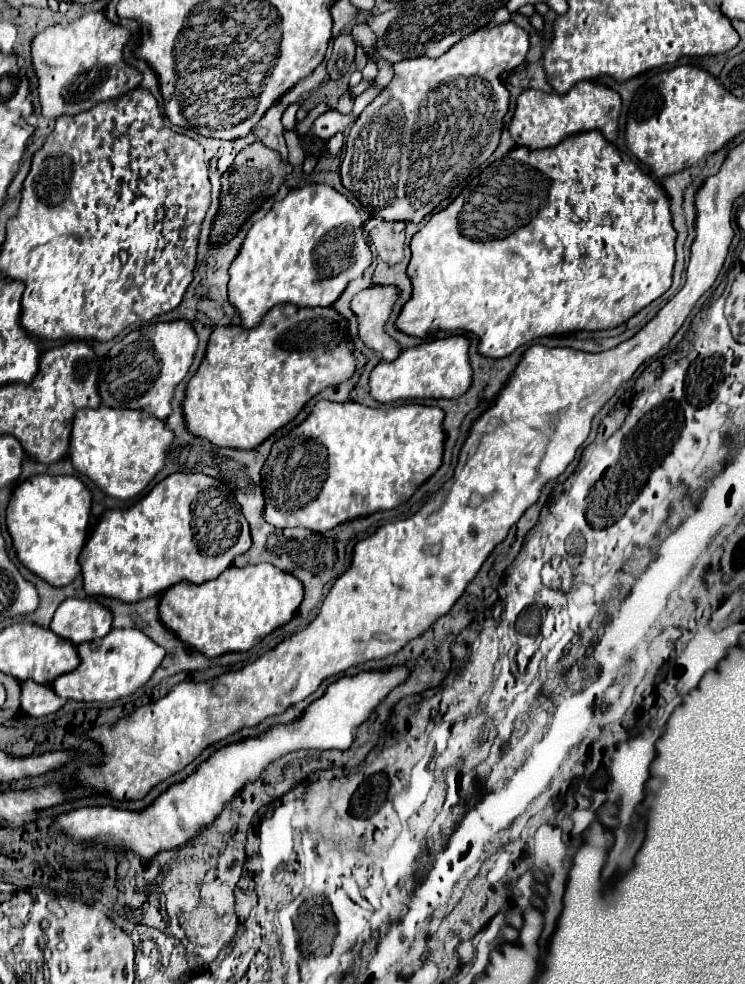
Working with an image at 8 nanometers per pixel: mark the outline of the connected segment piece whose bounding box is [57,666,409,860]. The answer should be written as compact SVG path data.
M395 666L391 670L383 672L361 672L357 676L341 678L339 682L331 684L323 698L313 702L305 716L289 726L275 726L267 732L263 732L257 738L249 738L237 744L229 744L221 750L217 750L207 762L203 762L195 774L191 774L183 784L171 786L165 794L161 794L153 806L149 806L143 812L129 812L119 808L85 808L75 810L59 816L57 826L63 828L67 836L73 840L85 842L93 840L99 844L105 844L107 848L129 848L133 852L139 852L141 858L149 860L157 852L179 848L191 840L195 832L199 832L203 826L209 826L215 816L223 810L223 806L237 794L247 782L261 776L261 772L279 756L295 750L305 748L335 748L335 750L347 750L353 742L355 728L365 722L377 704L403 680L407 680L409 668L407 666Z

